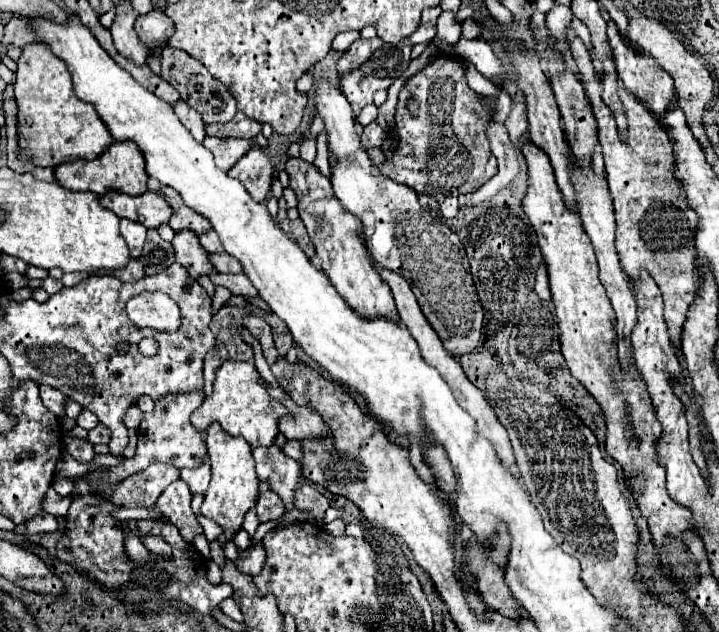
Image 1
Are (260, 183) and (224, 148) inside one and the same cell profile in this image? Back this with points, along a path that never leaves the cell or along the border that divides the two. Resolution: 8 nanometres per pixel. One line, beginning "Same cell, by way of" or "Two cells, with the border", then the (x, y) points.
Two cells, with the border (227, 172), (240, 159), (242, 159), (244, 155), (247, 155), (254, 145)

